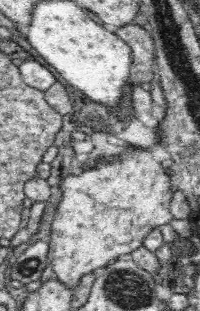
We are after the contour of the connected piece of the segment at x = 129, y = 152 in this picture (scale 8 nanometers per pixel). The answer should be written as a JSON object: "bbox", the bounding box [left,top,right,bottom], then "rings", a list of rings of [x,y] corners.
{"bbox":[47,144,173,289],"rings":[[[128,144],[127,147],[128,148],[124,148],[123,151],[112,158],[99,158],[92,167],[87,167],[86,169],[82,168],[79,173],[66,174],[60,183],[58,183],[61,197],[49,229],[47,260],[50,261],[50,265],[57,279],[72,289],[84,275],[92,273],[92,271],[97,270],[99,267],[108,265],[110,261],[114,261],[116,258],[128,257],[131,251],[143,245],[146,234],[150,233],[152,229],[159,228],[161,225],[167,225],[167,227],[169,227],[169,223],[173,219],[173,213],[170,211],[170,203],[173,197],[172,179],[170,179],[170,174],[166,172],[166,168],[173,169],[171,163],[156,162],[154,155],[152,155],[152,149],[149,147],[142,148],[130,146],[130,144]]]}

